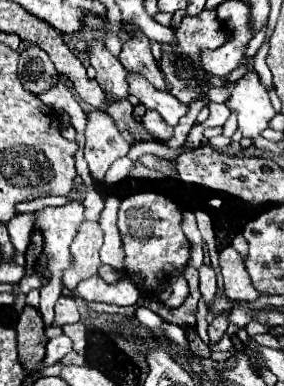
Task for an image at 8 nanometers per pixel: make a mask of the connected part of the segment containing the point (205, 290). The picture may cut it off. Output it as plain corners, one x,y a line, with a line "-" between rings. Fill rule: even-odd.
202,266
200,268
200,294
202,298
210,304
212,302
212,296
216,294
216,274
210,266

